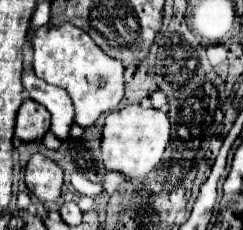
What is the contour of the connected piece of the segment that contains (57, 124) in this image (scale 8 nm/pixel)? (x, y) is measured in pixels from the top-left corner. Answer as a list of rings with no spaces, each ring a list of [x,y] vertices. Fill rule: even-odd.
[[[31,63],[23,65],[23,87],[29,93],[29,97],[37,103],[41,103],[49,113],[51,113],[51,133],[55,133],[61,141],[65,141],[69,137],[69,129],[73,123],[73,103],[67,97],[67,91],[57,87],[57,85],[49,85],[45,81],[41,81],[35,73]]]

